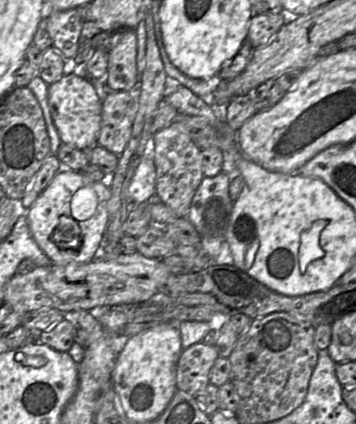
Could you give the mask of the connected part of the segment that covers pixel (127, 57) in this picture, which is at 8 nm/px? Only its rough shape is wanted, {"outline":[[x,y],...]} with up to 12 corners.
{"outline":[[135,29],[100,32],[108,52],[104,85],[137,86]]}

